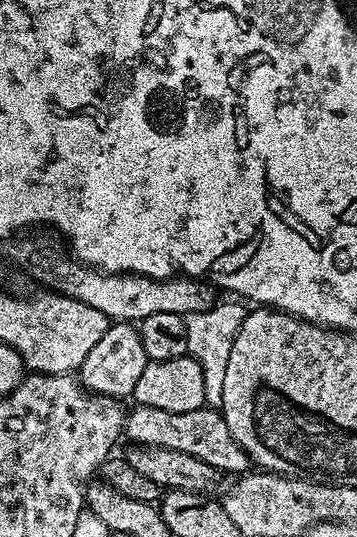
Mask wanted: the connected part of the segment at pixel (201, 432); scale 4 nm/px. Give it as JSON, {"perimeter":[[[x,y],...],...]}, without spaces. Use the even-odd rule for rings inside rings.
{"perimeter":[[[209,405],[200,409],[192,409],[188,413],[168,413],[168,409],[152,409],[151,407],[135,406],[126,416],[124,428],[125,438],[131,444],[143,447],[163,447],[176,449],[180,453],[188,453],[200,461],[215,467],[219,473],[237,477],[249,472],[252,460],[245,449],[228,433],[228,425],[224,421],[221,410]]]}

